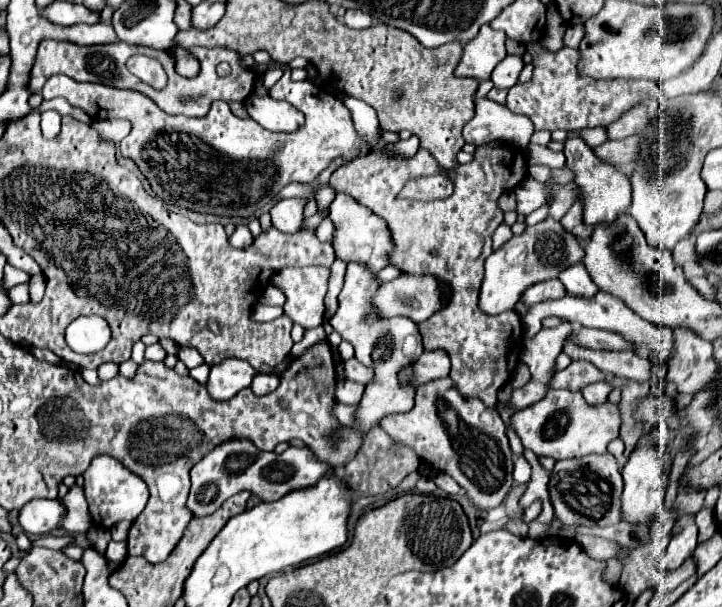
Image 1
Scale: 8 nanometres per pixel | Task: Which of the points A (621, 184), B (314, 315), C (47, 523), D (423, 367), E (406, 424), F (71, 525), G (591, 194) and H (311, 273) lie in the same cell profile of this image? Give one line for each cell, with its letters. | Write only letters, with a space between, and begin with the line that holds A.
A G
B H
C
D
E
F

